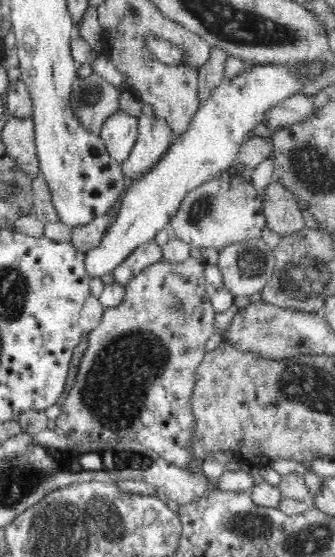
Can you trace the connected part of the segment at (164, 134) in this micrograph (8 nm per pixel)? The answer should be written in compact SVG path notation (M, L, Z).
M139 113L138 124L138 139L129 157L121 162L121 168L130 180L153 168L177 139L167 120L161 116Z

